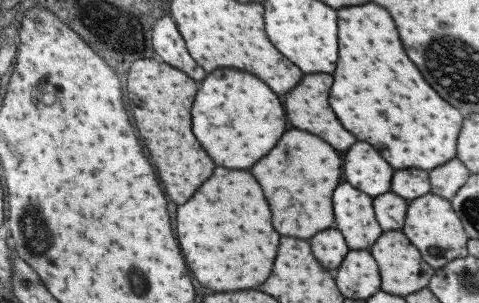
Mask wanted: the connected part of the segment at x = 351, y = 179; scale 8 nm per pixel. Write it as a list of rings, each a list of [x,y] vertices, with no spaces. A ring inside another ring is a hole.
[[[356,142],[348,148],[342,160],[344,180],[368,196],[378,196],[390,190],[392,168],[366,142]]]

